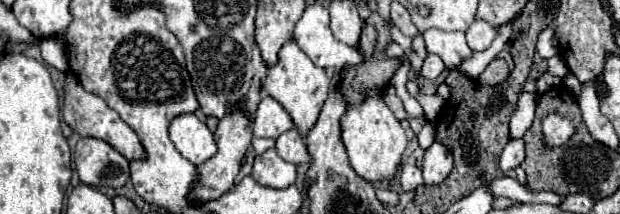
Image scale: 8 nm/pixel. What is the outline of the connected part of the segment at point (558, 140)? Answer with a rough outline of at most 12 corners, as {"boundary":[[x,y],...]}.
{"boundary":[[552,113],[542,121],[542,143],[548,149],[572,139],[576,125]]}

